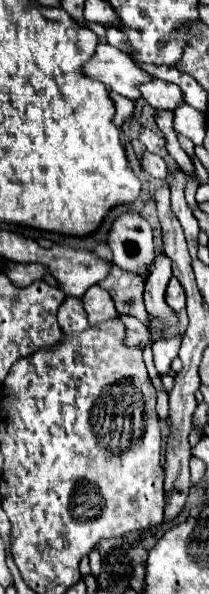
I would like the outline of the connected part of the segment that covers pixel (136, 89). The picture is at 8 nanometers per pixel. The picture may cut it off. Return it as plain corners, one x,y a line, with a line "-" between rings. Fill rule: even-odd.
104,43
98,45
96,55
86,63
84,73
100,79
108,89
136,101
140,99
140,85
156,81
154,75
138,67
132,59
126,59
120,49

